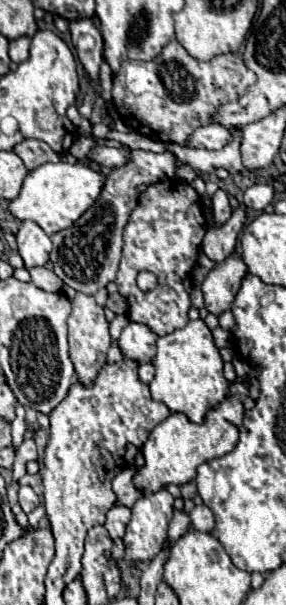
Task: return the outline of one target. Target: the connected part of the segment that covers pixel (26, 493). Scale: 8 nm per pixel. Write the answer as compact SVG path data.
M29 485L19 487L19 505L25 513L31 513L39 503L41 503L41 499L37 497L37 493Z

